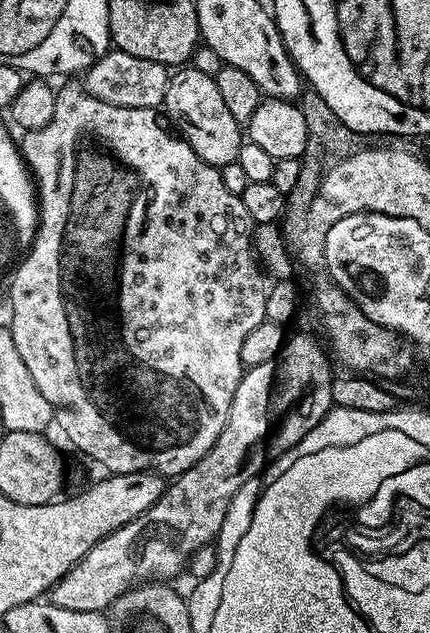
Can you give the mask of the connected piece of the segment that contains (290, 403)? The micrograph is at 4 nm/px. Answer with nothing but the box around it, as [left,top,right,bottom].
[50,333,332,613]

